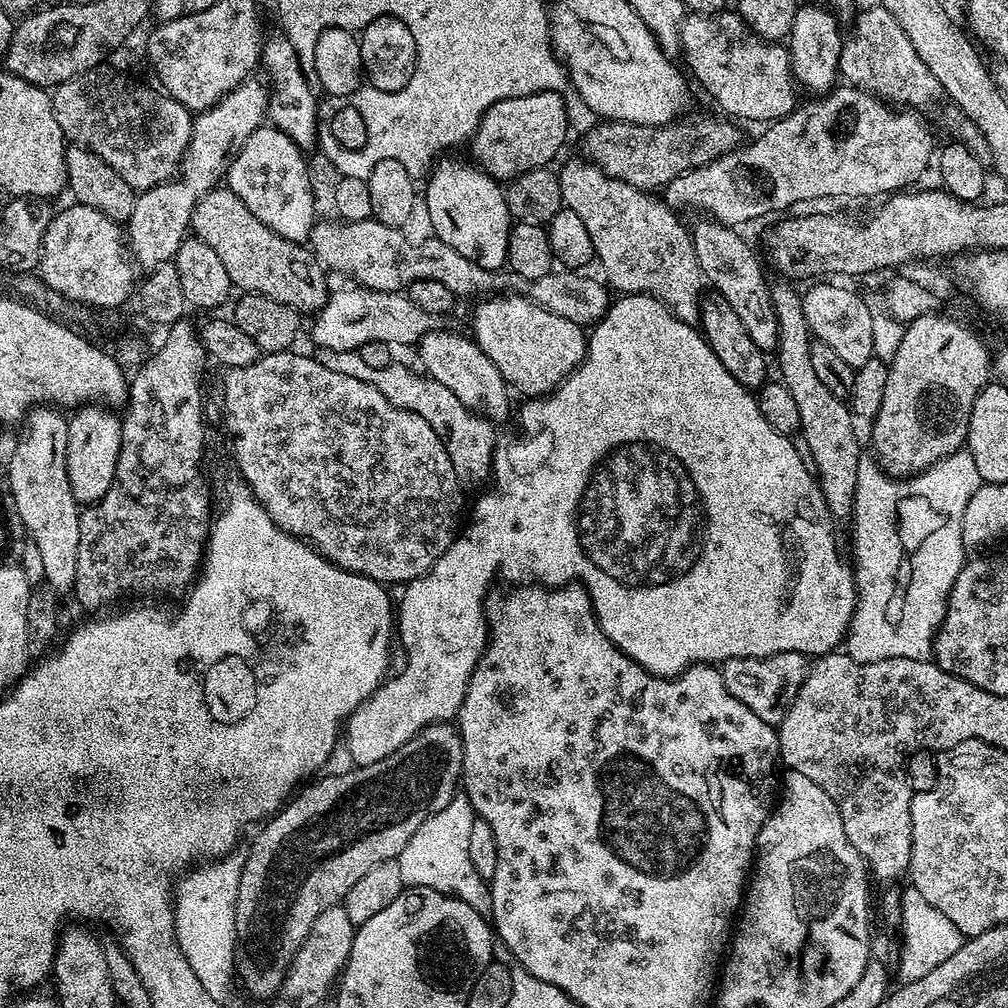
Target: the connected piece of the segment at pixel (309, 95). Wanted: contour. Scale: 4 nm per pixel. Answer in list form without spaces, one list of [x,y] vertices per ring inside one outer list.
[[[282,34],[271,36],[269,35],[263,41],[260,50],[262,72],[264,68],[265,74],[263,73],[263,75],[270,85],[267,119],[270,121],[271,127],[282,130],[282,134],[289,136],[300,149],[315,149],[317,147],[318,131],[318,123],[316,124],[316,96],[312,93],[313,85],[310,80],[310,85],[308,85],[308,80],[304,77],[303,70],[300,69],[301,53],[296,52],[292,43]]]

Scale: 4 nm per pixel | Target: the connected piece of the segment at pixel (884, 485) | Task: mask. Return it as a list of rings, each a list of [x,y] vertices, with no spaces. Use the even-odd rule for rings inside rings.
[[[961,450],[942,458],[937,464],[931,464],[925,472],[918,472],[915,476],[897,478],[889,476],[871,455],[861,455],[858,462],[858,480],[854,482],[854,506],[850,523],[852,528],[852,544],[856,547],[856,560],[854,559],[854,575],[856,577],[856,609],[852,615],[852,621],[848,627],[846,637],[846,651],[848,657],[859,664],[870,662],[882,662],[886,658],[914,658],[915,660],[927,660],[932,654],[932,639],[940,629],[942,618],[946,614],[948,595],[958,578],[958,574],[964,569],[966,563],[966,549],[962,542],[962,518],[969,505],[970,498],[980,488],[982,481],[978,474],[978,466],[974,466],[974,458],[966,450]]]

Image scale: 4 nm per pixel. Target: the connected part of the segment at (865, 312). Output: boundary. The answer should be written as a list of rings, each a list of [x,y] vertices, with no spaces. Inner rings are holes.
[[[816,282],[811,285],[812,289],[803,293],[804,313],[808,323],[808,331],[812,333],[815,339],[826,342],[836,351],[844,361],[852,367],[853,370],[861,368],[865,362],[873,359],[874,353],[874,330],[872,329],[873,309],[868,309],[868,304],[856,292],[851,292],[848,288],[843,288],[840,282]]]

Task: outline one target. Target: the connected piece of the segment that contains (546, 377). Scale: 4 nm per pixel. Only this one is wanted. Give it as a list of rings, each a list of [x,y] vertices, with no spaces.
[[[492,294],[477,304],[480,305],[472,312],[470,335],[482,350],[482,354],[486,354],[486,358],[490,358],[494,366],[498,366],[504,383],[509,389],[516,391],[517,388],[522,394],[521,397],[535,398],[548,395],[584,361],[586,332],[581,325],[570,322],[570,318],[562,318],[538,306],[527,296],[515,294]]]

